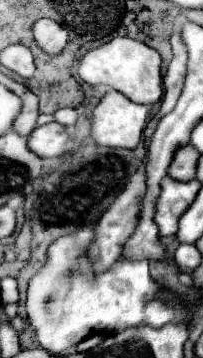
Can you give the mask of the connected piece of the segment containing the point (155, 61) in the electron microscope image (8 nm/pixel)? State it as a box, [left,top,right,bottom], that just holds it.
[77,37,163,103]

